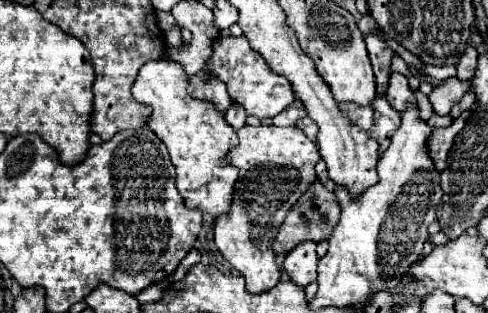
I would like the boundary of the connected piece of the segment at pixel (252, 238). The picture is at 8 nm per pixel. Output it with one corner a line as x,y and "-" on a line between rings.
243,126
237,130
239,146
227,158
239,168
231,212
215,222
215,244
225,260
245,278
249,294
263,294
281,280
281,268
271,248
287,210
317,180
317,146
297,126

